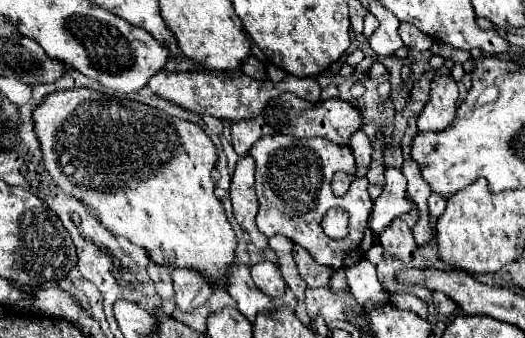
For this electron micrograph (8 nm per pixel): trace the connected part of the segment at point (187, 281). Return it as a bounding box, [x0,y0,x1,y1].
[172,267,212,311]

